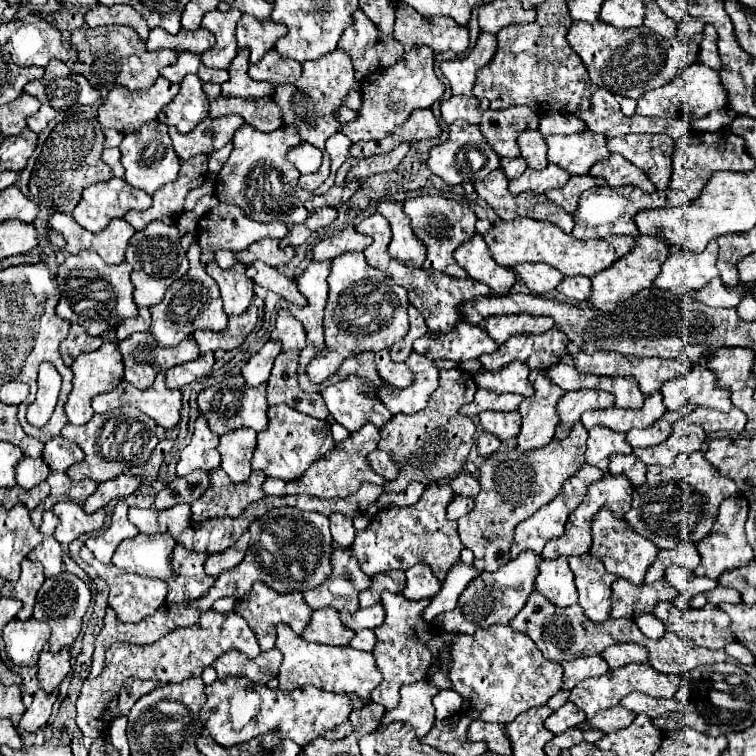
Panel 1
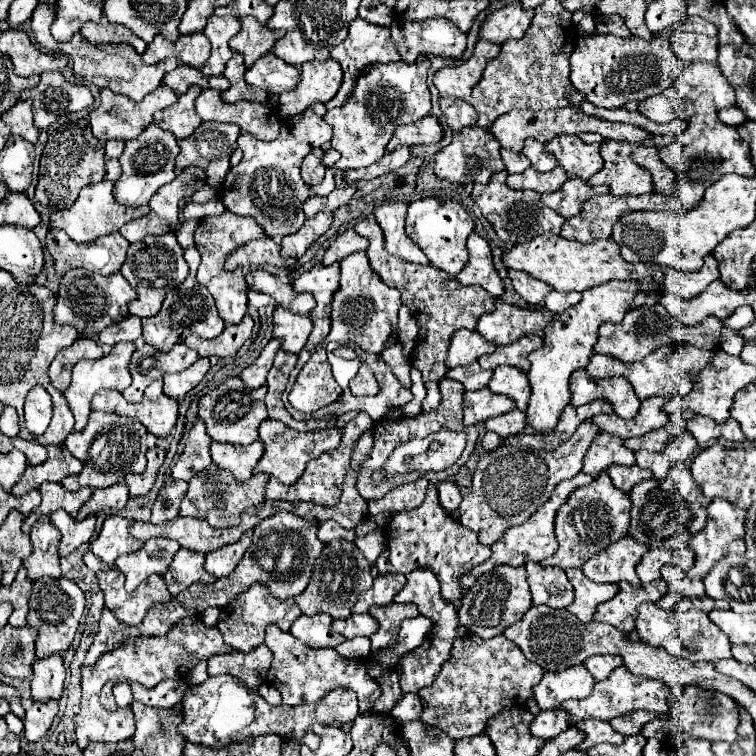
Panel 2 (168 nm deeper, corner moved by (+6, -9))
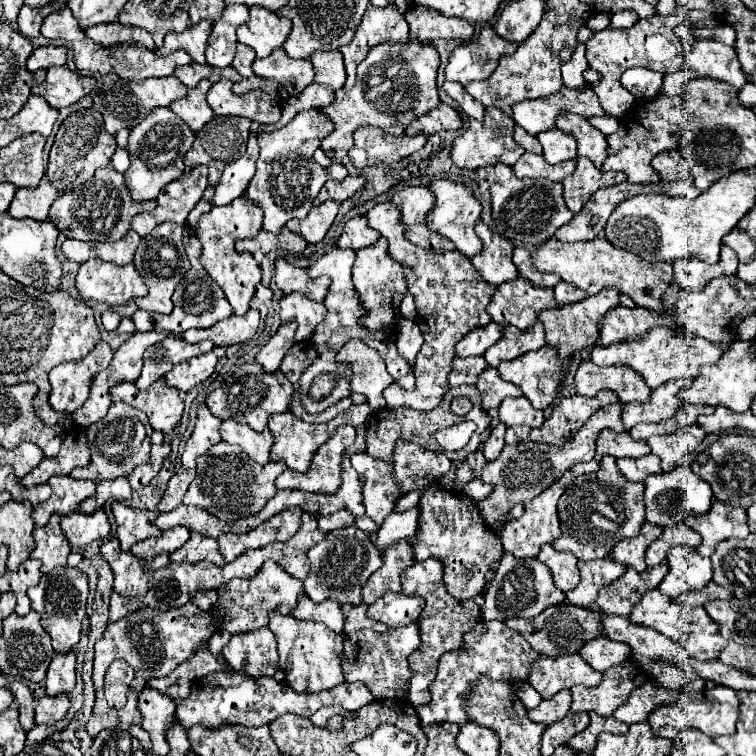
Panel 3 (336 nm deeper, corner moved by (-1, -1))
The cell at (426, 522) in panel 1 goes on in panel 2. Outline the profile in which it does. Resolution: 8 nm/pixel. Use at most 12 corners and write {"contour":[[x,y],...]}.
{"contour":[[440,506],[392,514],[378,574],[428,568],[444,600],[492,556]]}

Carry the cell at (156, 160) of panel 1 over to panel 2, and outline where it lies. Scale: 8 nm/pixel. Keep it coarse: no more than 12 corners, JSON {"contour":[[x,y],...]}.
{"contour":[[150,124],[120,154],[114,196],[144,206],[176,178],[176,138]]}

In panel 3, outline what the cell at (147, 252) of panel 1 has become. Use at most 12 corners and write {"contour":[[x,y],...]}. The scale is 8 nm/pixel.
{"contour":[[159,224],[133,264],[149,288],[141,310],[169,314],[189,270],[183,226]]}

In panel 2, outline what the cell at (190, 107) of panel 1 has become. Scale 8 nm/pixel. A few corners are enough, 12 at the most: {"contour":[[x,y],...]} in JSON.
{"contour":[[188,88],[176,104],[154,114],[154,124],[188,138],[202,124],[194,100],[202,90]]}

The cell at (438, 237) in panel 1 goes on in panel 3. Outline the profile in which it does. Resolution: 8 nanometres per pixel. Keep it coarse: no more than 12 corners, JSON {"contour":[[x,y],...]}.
{"contour":[[435,180],[427,226],[473,258],[481,204],[473,190]]}

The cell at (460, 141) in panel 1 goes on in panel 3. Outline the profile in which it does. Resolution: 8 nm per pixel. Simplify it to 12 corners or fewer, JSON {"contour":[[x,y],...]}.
{"contour":[[487,108],[453,142],[459,168],[513,166],[513,118]]}

